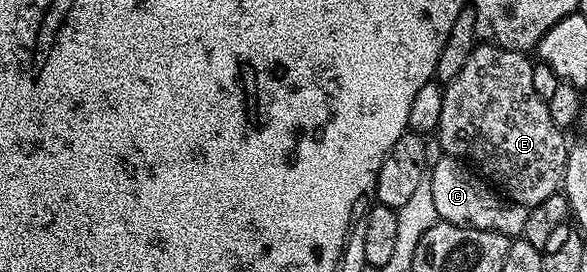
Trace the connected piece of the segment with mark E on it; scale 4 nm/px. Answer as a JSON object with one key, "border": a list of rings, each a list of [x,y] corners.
{"border":[[[492,44],[474,46],[459,76],[444,83],[443,112],[439,116],[435,140],[441,146],[442,155],[459,158],[476,168],[508,201],[528,208],[543,204],[547,196],[562,189],[570,147],[565,146],[566,131],[551,120],[548,101],[535,92],[532,84],[534,63],[525,58],[528,57],[519,50]]]}

